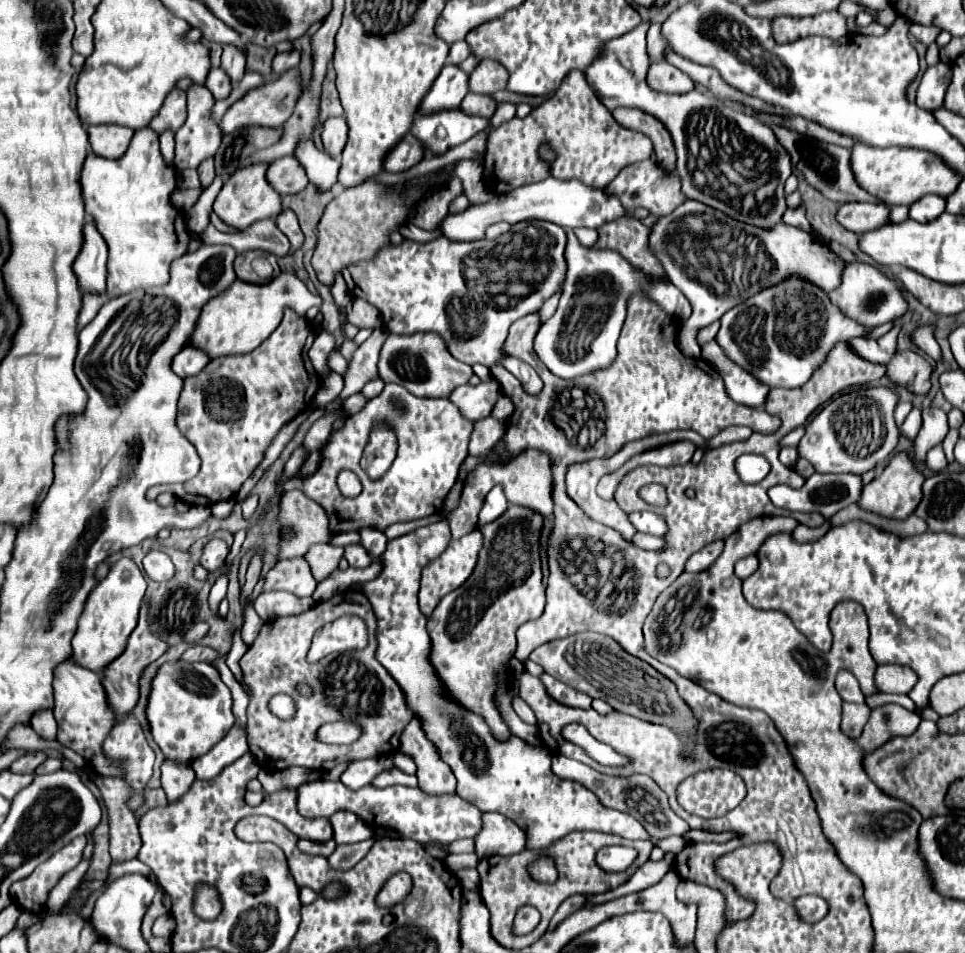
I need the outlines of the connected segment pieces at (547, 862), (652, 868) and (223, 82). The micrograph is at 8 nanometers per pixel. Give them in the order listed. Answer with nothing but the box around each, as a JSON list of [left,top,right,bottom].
[[529,857,557,883],[589,853,673,905],[205,67,231,99]]

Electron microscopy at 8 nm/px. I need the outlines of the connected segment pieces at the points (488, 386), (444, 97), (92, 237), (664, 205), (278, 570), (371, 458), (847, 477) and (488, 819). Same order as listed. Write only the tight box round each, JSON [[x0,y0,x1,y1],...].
[[449,379,501,421],[421,65,469,113],[73,221,107,293],[605,159,685,217],[265,557,317,597],[361,425,397,479],[769,473,863,517],[475,813,525,857]]

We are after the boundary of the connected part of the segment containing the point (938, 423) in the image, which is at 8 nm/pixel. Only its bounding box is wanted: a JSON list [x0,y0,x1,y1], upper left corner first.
[915,407,949,461]

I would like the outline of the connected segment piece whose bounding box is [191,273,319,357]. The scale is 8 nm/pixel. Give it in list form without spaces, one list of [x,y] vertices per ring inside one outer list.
[[[281,273],[279,277],[275,277],[265,285],[253,285],[237,279],[225,293],[213,297],[203,307],[201,319],[197,321],[191,343],[207,351],[209,357],[251,353],[275,331],[287,307],[299,313],[301,317],[305,317],[305,311],[313,305],[319,305],[319,297],[311,293],[297,275]]]

